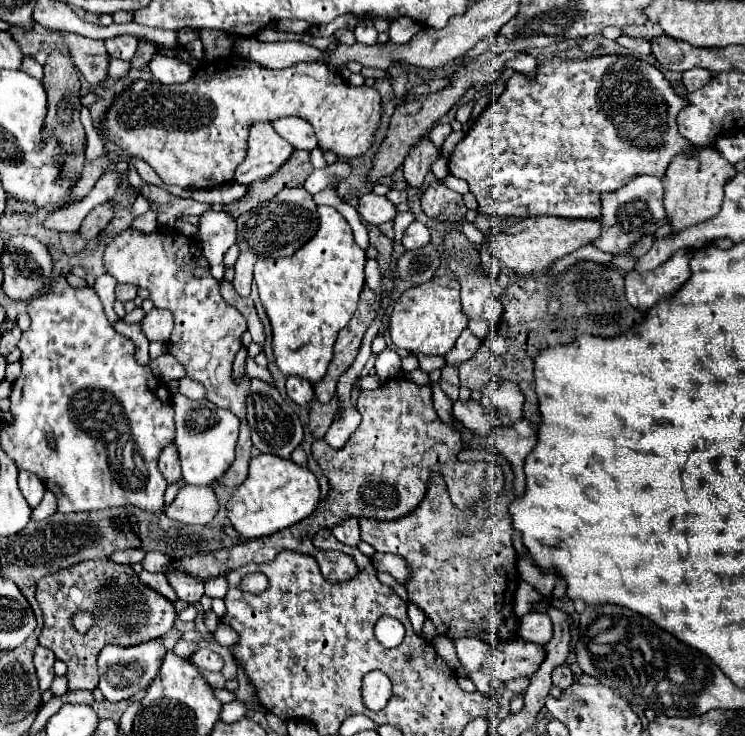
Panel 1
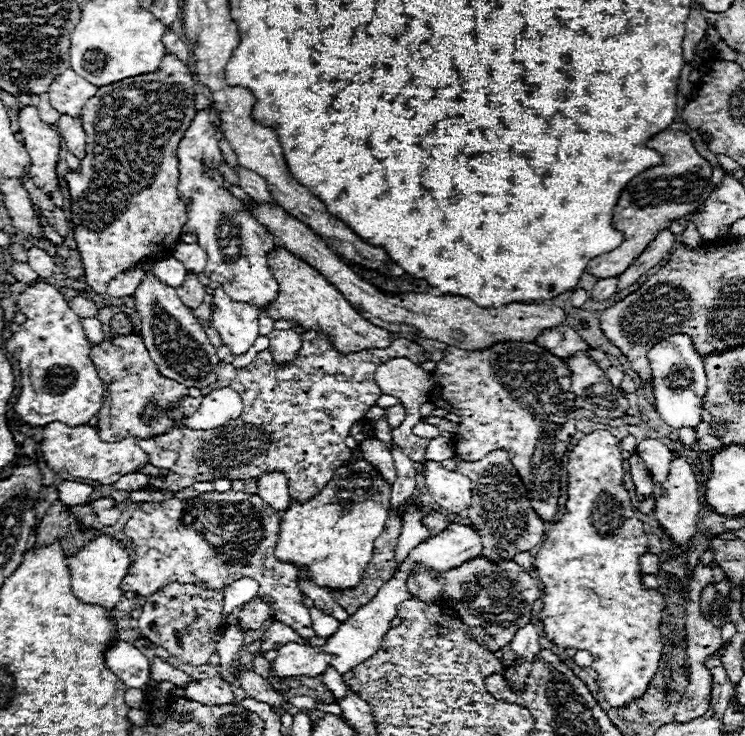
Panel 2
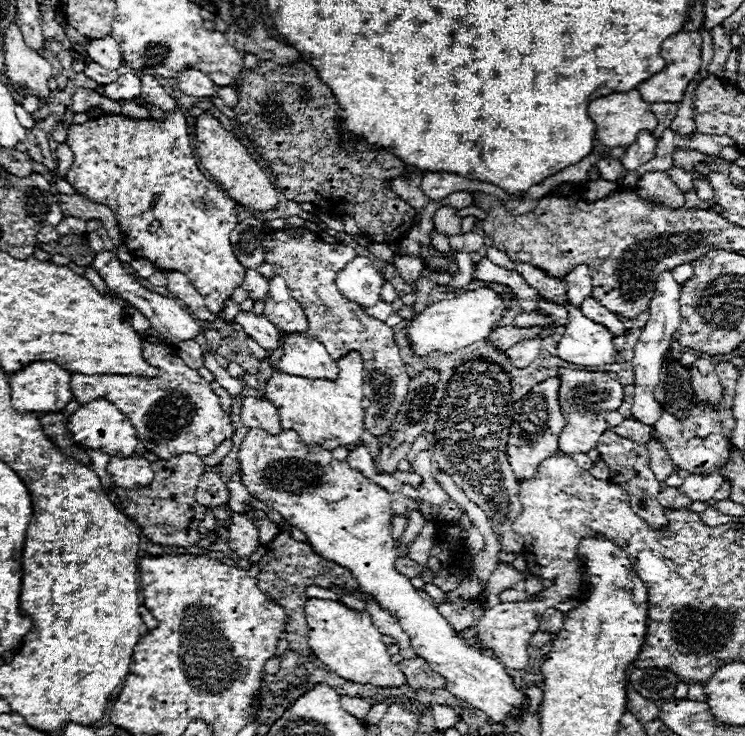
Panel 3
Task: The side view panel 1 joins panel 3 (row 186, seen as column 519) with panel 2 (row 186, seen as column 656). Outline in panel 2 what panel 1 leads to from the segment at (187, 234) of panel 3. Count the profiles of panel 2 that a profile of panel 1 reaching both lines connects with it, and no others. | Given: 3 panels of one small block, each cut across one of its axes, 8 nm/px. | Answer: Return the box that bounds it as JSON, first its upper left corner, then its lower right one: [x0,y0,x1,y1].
[66,54,196,294]

